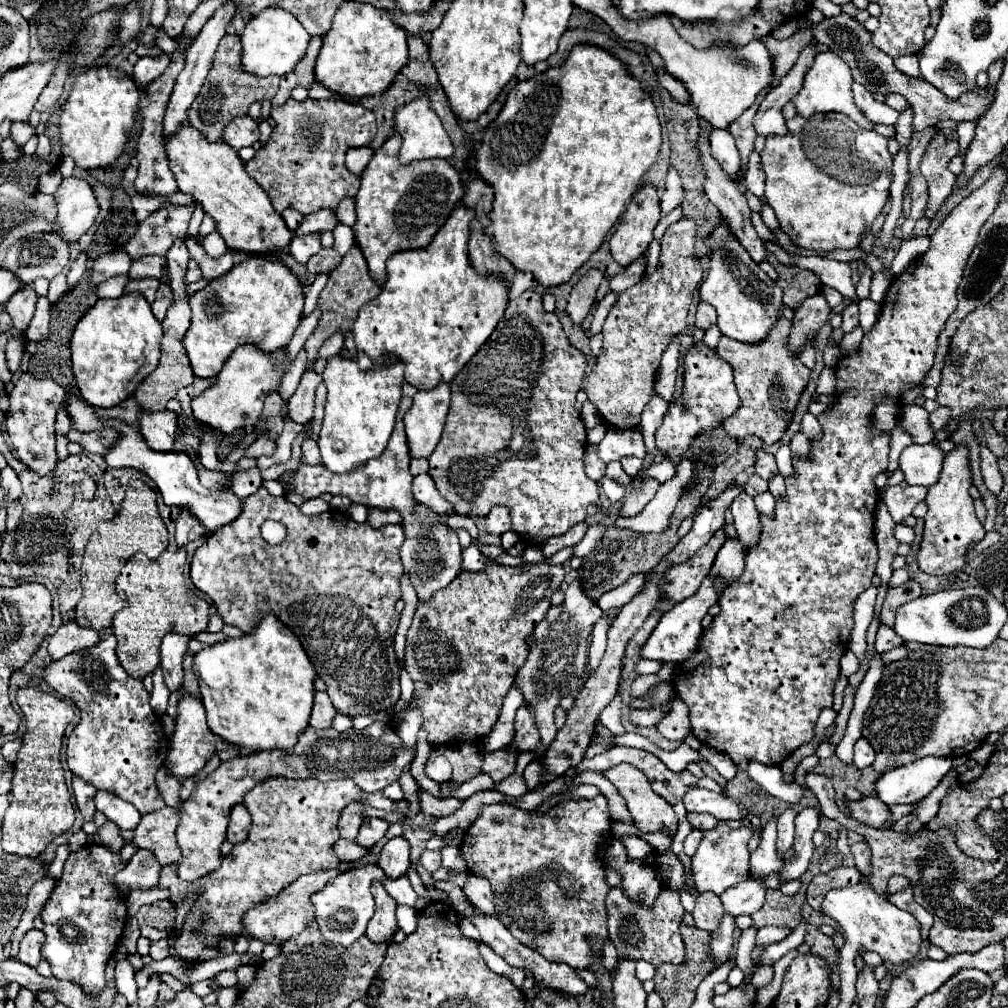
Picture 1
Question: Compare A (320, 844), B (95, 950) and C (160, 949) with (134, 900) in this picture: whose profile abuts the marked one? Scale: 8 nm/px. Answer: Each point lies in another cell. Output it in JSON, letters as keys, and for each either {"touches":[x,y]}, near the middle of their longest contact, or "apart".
{"A":{"touches":[165,888]},"B":{"touches":[126,907]},"C":"apart"}

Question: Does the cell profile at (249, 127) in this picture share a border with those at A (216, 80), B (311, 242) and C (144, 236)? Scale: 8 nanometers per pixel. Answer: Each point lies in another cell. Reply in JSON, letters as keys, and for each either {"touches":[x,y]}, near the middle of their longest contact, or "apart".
{"A":{"touches":[228,122]},"B":"apart","C":"apart"}

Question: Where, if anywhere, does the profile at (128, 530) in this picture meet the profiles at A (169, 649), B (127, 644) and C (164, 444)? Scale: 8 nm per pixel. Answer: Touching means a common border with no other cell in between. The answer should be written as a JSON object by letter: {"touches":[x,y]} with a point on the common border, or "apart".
{"A":"apart","B":{"touches":[119,573]},"C":"apart"}

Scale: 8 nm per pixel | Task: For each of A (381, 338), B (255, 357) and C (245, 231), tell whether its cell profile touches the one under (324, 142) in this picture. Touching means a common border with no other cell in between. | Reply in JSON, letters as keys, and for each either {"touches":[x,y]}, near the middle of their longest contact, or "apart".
{"A":"apart","B":"apart","C":{"touches":[262,189]}}

